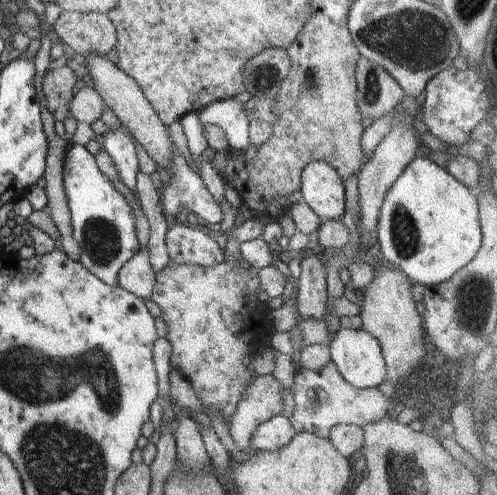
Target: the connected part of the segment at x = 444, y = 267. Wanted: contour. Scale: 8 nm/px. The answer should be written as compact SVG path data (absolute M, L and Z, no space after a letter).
M415 158L388 190L379 211L378 242L385 260L399 269L413 284L433 286L454 277L480 251L481 232L476 192L452 177L430 158Z

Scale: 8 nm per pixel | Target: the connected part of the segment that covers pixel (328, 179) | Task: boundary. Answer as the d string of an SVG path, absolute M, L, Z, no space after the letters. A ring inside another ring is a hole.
M310 160L301 175L302 200L321 220L338 221L346 211L343 182L326 162Z

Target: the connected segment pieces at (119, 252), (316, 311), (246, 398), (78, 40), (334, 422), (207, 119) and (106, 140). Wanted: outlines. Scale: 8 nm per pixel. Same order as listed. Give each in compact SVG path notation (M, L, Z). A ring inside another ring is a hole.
M70 144L63 163L64 192L72 215L72 237L82 249L80 263L109 286L118 285L118 272L140 250L136 216L128 200L100 172L95 156L81 145Z
M316 250L300 258L300 286L296 308L302 319L319 320L327 314L327 267L319 257Z
M273 375L254 377L245 390L236 411L229 418L230 438L242 451L251 450L251 441L256 430L269 419L283 415L282 386L274 379Z
M61 12L53 32L76 53L105 57L117 42L114 24L106 13Z
M332 360L321 370L300 368L293 377L293 396L295 399L295 410L289 422L295 433L311 433L324 439L329 439L330 430L334 426L355 425L362 429L366 424L381 420L384 416L394 412L393 399L386 398L378 388L358 389L351 386L338 373Z
M232 98L211 103L196 114L202 126L207 124L218 126L227 135L229 147L240 152L246 151L251 145L249 142L251 120L247 106Z
M121 125L116 130L108 130L103 134L102 146L116 164L121 180L138 199L135 187L137 173L139 172L139 161L134 138Z

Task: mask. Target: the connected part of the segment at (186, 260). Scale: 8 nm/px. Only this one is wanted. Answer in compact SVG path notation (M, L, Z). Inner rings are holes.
M176 224L165 235L167 254L172 263L216 267L226 260L224 251L198 226Z

